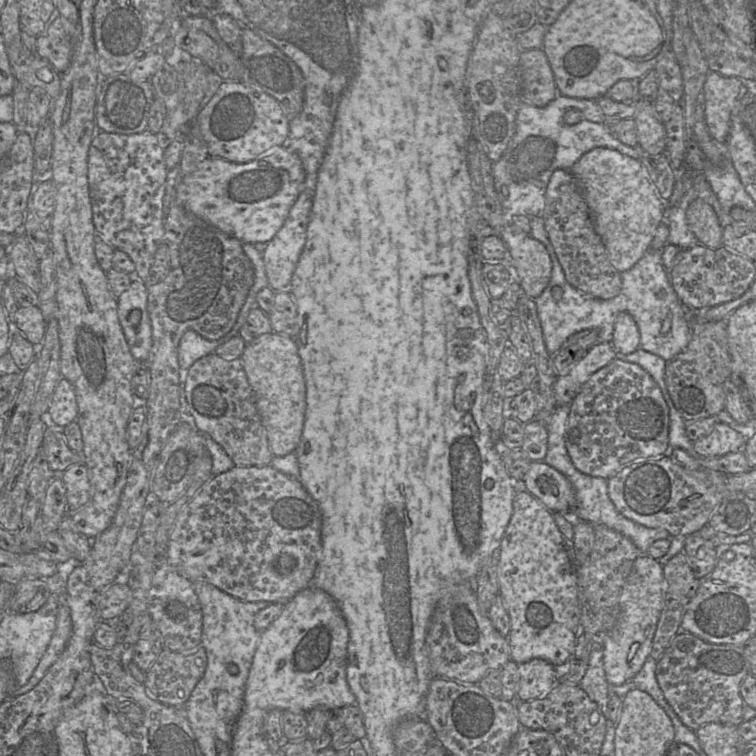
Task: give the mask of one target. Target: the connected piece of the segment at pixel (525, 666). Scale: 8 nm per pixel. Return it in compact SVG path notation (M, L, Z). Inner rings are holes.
M541 658L518 664L518 699L530 701L547 694L557 683L555 666Z

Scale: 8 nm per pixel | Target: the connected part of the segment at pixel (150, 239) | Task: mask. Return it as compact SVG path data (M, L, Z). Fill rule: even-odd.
M149 130L124 135L98 131L88 152L88 183L92 205L92 218L96 232L114 249L125 252L135 264L134 277L146 281L154 255L163 242L164 212L168 168L164 159L165 141Z

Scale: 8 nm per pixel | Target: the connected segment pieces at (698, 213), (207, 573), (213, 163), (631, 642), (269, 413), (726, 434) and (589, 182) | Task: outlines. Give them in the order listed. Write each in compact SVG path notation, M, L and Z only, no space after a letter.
M695 199L686 212L687 224L699 243L717 249L723 245L723 226L711 205L703 199Z
M272 465L234 466L227 472L215 475L181 510L169 536L167 561L192 582L210 583L222 591L243 601L264 601L269 603L288 602L299 592L308 588L322 555L323 515L318 503L311 497L298 478L290 477Z
M282 145L247 163L207 158L196 170L184 176L182 182L186 185L185 207L189 212L242 243L268 243L282 227L302 190L305 170L299 156Z
M648 554L634 562L620 596L620 616L603 646L603 664L610 685L630 681L641 670L653 647L657 625L664 608L665 577L663 566Z
M271 331L246 343L240 357L274 456L296 450L306 418L306 383L296 339Z
M718 422L707 436L693 441L694 454L699 458L722 456L743 450L746 438L729 425Z
M595 147L583 154L570 172L588 205L612 265L620 273L629 270L651 247L657 228L665 222L668 207L659 198L646 166L616 149Z

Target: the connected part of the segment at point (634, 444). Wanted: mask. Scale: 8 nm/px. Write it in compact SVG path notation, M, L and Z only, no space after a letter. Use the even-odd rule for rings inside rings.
M616 358L595 372L570 404L566 448L578 471L609 479L623 467L640 459L667 455L669 443L669 408L662 391L651 375L638 364Z

